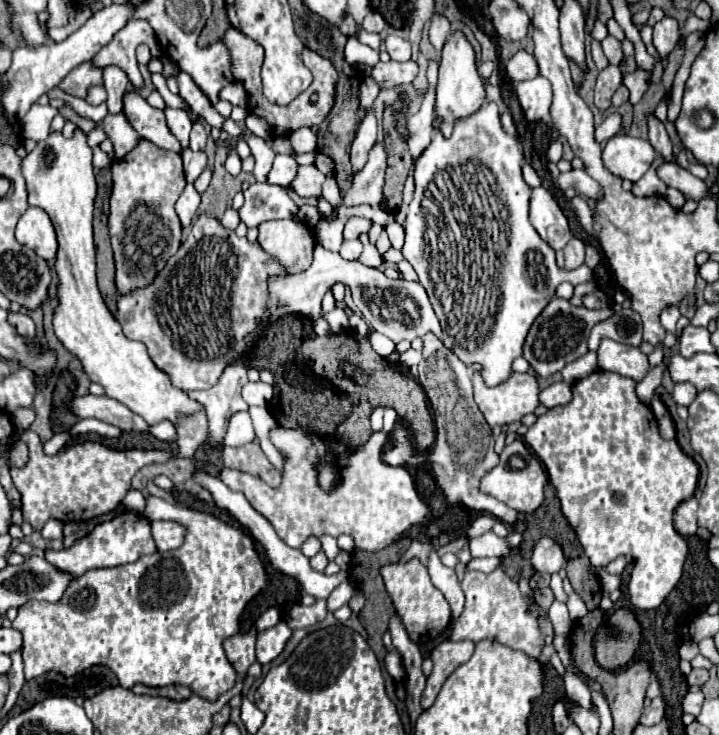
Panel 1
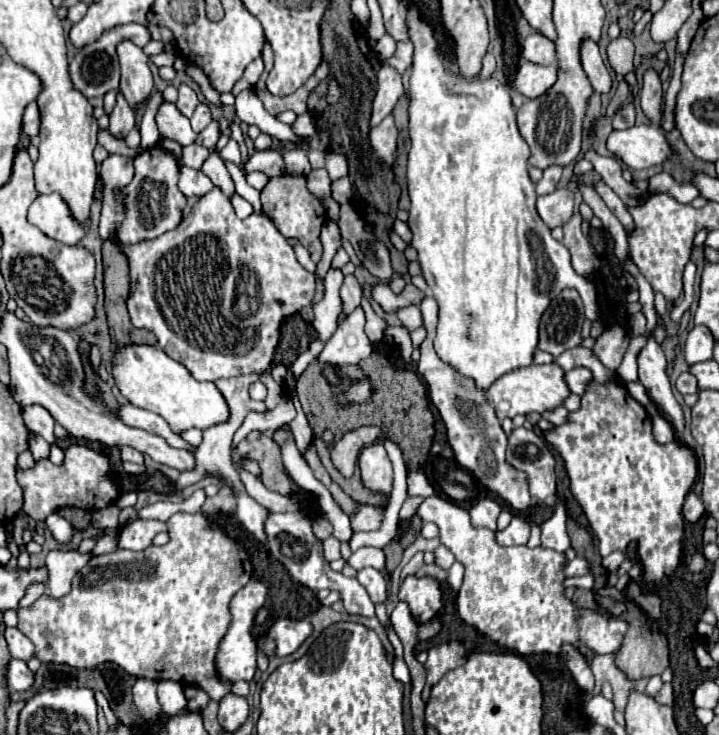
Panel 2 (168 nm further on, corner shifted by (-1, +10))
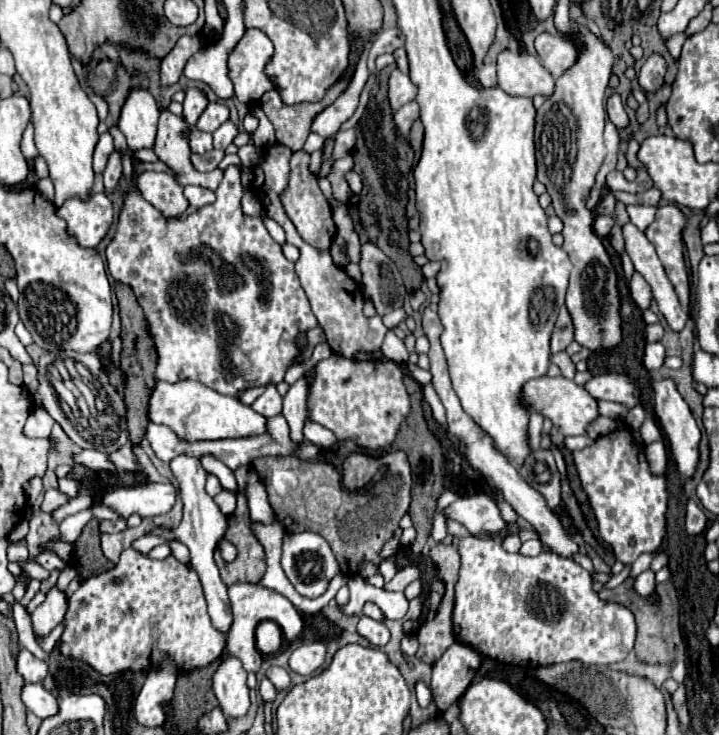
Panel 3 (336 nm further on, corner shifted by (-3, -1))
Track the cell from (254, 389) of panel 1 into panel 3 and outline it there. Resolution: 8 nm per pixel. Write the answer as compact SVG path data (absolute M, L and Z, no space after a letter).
M269 385L265 389L263 395L259 395L255 399L255 403L251 405L253 411L257 411L263 417L273 417L281 413L281 395L275 391L275 385Z

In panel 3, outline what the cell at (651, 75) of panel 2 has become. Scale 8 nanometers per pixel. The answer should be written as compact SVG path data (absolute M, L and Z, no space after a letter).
M651 55L643 67L641 67L641 87L645 93L655 93L661 85L663 85L663 77L665 77L665 59L661 55Z

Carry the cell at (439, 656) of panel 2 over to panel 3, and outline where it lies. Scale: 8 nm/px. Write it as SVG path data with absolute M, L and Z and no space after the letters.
M453 643L441 655L441 659L433 665L431 675L433 703L439 713L447 711L447 707L451 707L451 703L459 699L459 695L467 689L479 667L479 655L473 649L459 643Z

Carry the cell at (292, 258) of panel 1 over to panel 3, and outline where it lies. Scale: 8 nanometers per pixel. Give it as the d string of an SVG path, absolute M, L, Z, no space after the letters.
M297 151L291 157L291 173L289 173L289 185L281 193L281 203L287 213L287 217L293 221L297 233L301 239L309 245L313 245L317 251L327 251L331 245L331 239L335 235L335 223L331 219L331 205L327 203L325 195L321 193L317 185L317 177L311 175L307 169L309 165L309 155L305 151Z

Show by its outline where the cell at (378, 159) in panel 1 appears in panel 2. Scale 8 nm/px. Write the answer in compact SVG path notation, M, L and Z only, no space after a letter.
M389 114L377 128L371 130L371 148L377 160L385 164L393 162L393 154L397 148L397 128L393 122L393 114Z

